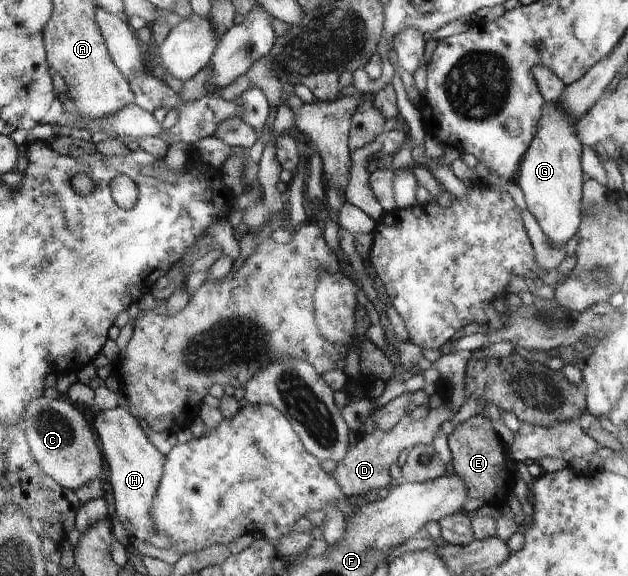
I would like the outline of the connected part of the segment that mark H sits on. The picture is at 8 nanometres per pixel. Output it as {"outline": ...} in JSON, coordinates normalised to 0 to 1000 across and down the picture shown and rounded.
{"outline":[[[186,707],[161,715],[150,731],[156,755],[161,757],[167,795],[174,802],[170,837],[183,859],[188,901],[204,922],[209,938],[237,941],[240,931],[252,927],[245,894],[248,865],[255,858],[268,790],[260,788],[231,753],[225,733],[202,707]]]}

